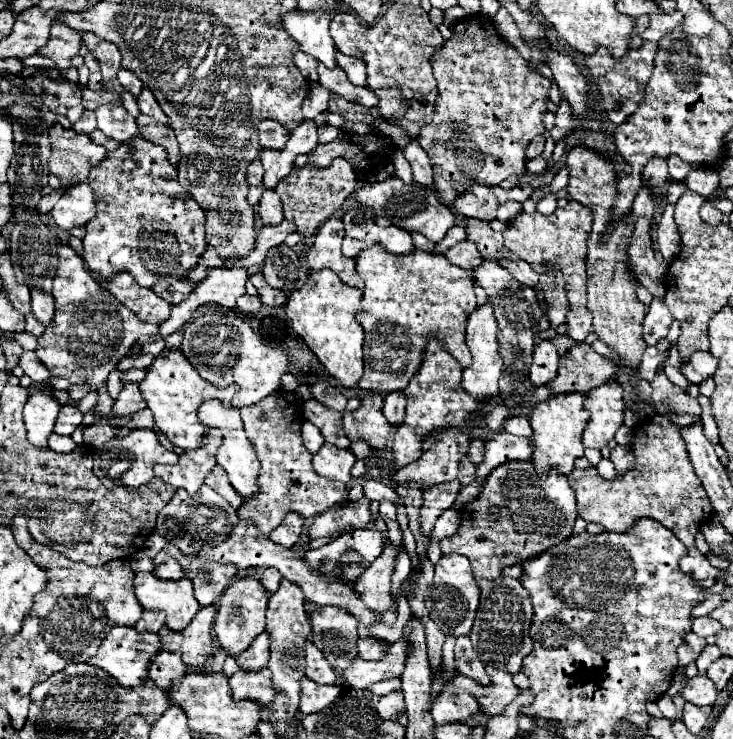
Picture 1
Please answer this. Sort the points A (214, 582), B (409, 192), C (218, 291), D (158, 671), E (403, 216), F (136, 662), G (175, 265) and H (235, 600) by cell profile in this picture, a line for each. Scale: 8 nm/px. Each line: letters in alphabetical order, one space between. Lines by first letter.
A
B E
C
D
F
G
H

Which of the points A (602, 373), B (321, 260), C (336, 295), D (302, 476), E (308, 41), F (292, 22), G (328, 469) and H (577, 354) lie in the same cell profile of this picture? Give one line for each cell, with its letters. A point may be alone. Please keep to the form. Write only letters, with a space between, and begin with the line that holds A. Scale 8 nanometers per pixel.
A H
B
C
D
E F
G

